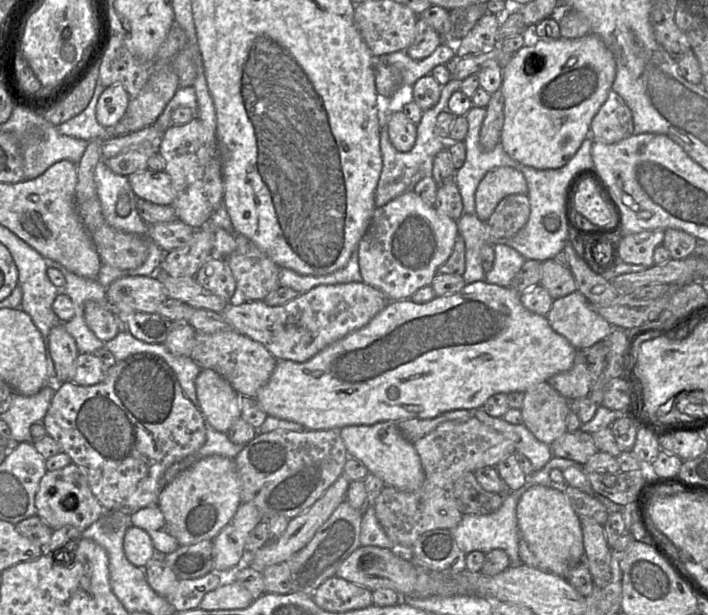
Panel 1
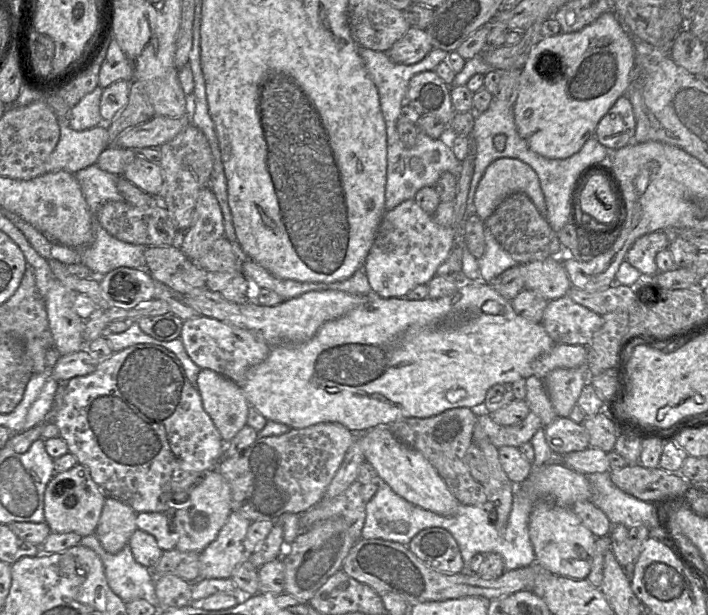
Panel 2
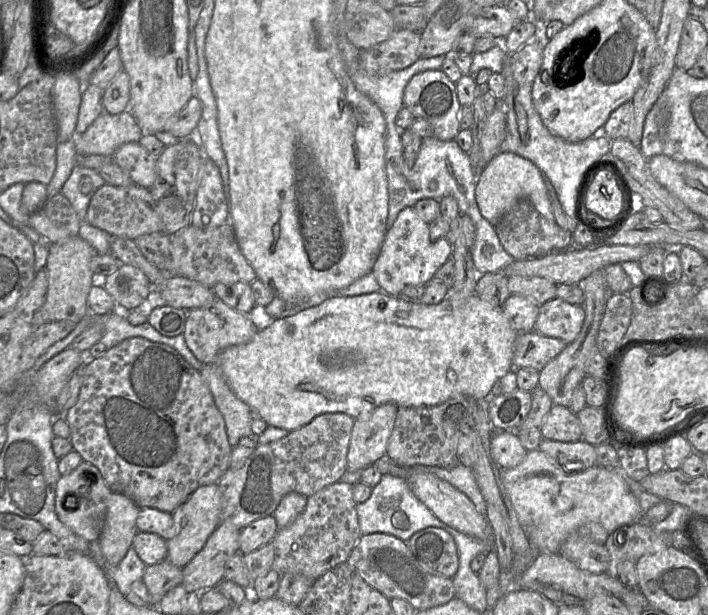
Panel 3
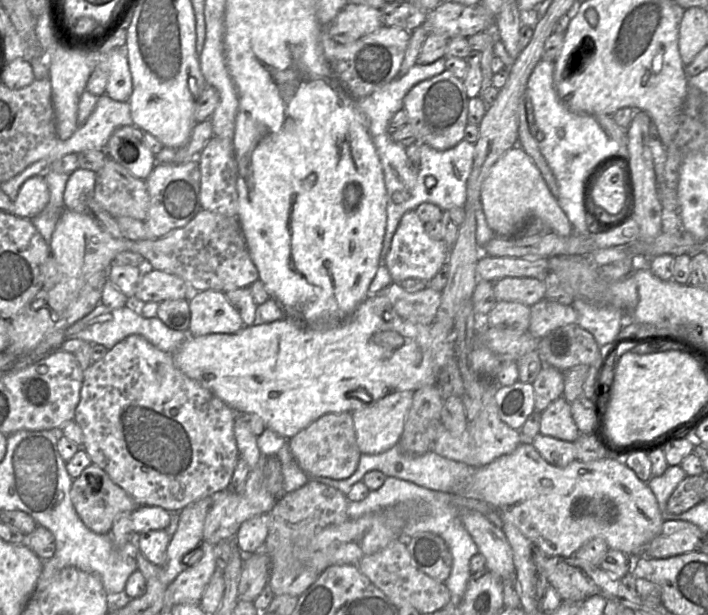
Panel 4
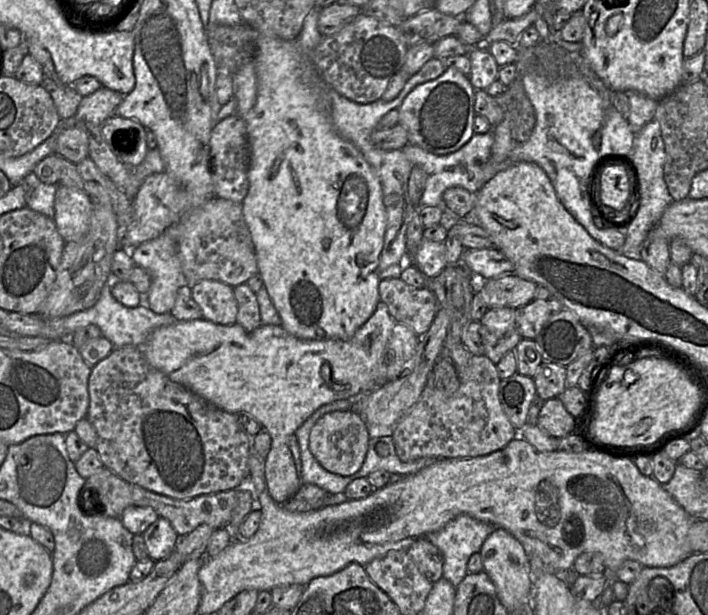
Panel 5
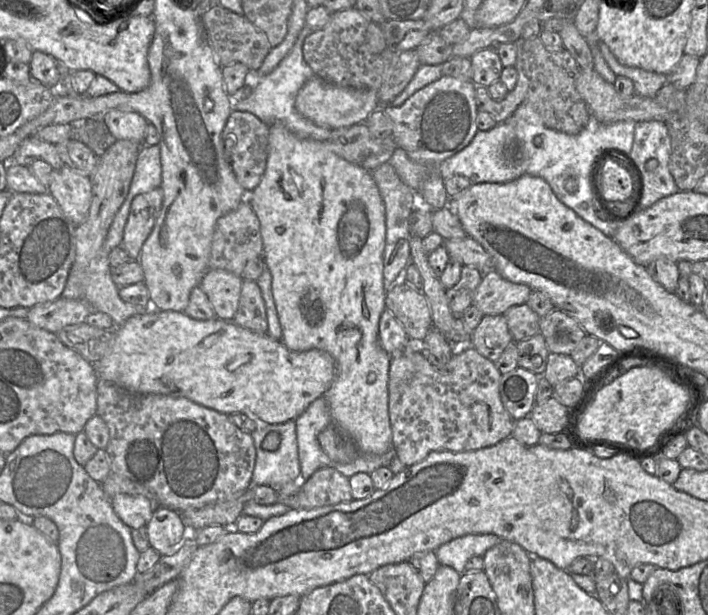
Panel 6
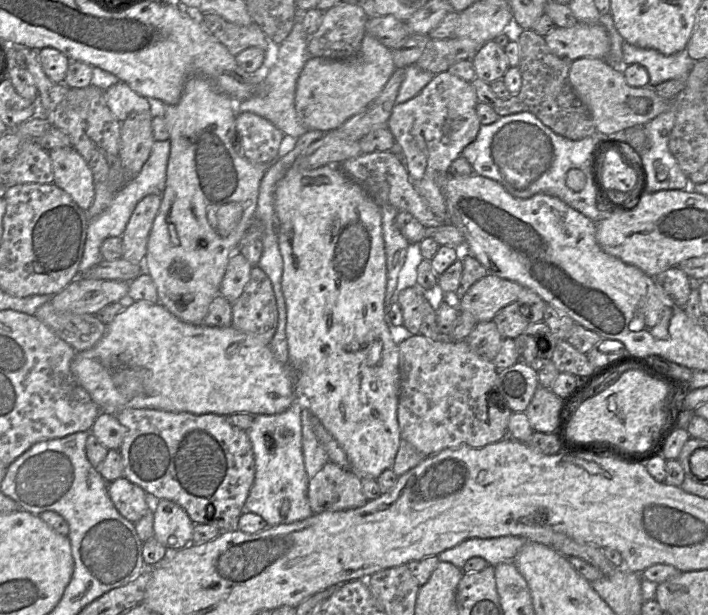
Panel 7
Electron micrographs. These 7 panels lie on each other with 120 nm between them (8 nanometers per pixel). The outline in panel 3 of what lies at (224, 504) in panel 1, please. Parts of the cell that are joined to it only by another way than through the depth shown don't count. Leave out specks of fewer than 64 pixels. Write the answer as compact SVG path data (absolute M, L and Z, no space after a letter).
M218 483L200 486L189 498L171 514L175 525L175 535L167 541L167 560L184 568L204 547L210 535L221 523L222 493Z

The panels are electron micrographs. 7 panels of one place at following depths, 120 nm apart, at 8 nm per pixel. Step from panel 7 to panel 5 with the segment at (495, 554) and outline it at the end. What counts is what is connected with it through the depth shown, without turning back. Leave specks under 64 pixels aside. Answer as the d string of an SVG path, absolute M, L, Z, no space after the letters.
M462 514L451 520L427 539L443 554L443 577L457 588L469 573L468 561L472 554L479 553L484 541L496 526Z

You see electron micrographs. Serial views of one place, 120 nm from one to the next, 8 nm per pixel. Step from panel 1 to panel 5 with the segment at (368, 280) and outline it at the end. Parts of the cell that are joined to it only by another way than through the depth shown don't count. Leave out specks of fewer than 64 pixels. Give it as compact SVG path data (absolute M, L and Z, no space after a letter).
M423 238L413 255L407 255L406 263L415 266L427 279L433 279L447 266L445 243Z

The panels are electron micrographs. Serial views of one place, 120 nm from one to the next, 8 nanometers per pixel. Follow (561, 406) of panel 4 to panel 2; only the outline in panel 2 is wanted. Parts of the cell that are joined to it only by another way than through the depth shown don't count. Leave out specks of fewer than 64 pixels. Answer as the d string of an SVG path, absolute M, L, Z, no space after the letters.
M557 416L543 428L546 441L554 456L563 456L590 447L589 434L585 426L582 423L577 424L569 417Z

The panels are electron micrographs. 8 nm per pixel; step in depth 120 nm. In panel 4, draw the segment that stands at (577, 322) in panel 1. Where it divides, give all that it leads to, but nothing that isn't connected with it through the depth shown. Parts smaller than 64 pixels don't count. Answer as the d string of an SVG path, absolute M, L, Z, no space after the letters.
M544 298L530 307L528 333L540 339L553 330L576 321L577 314L573 306Z

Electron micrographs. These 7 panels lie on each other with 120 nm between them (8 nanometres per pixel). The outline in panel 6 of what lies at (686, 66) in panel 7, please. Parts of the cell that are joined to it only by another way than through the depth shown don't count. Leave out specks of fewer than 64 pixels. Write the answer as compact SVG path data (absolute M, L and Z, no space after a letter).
M601 41L599 47L612 72L616 76L625 76L633 81L635 95L655 98L660 89L668 82L668 75L620 64L607 45Z

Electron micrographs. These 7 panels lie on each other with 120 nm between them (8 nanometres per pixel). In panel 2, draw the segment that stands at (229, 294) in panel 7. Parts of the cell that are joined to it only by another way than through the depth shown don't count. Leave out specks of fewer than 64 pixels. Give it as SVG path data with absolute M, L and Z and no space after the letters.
M203 315L183 322L180 339L188 356L201 369L213 370L241 387L249 371L263 362L271 350L259 334Z

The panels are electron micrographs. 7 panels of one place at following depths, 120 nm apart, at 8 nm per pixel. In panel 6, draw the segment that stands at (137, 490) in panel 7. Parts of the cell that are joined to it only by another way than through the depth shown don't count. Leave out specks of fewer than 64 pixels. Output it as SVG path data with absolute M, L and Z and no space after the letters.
M117 494L111 499L114 512L131 529L146 526L155 510L155 504L144 496Z

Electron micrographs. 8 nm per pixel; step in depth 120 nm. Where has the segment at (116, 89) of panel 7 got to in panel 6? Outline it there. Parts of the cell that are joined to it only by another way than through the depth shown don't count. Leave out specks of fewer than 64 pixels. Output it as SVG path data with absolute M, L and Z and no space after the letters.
M110 110L102 116L102 121L113 140L142 144L145 139L148 122L136 112Z

